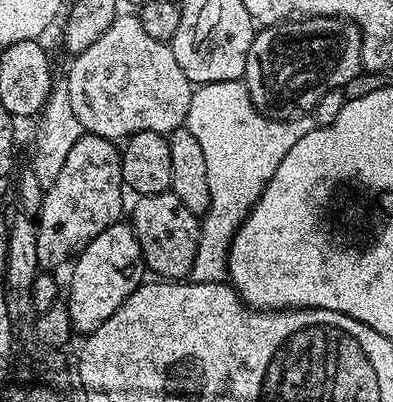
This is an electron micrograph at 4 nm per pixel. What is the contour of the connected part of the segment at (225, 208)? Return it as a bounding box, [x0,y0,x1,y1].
[185,81,317,282]

